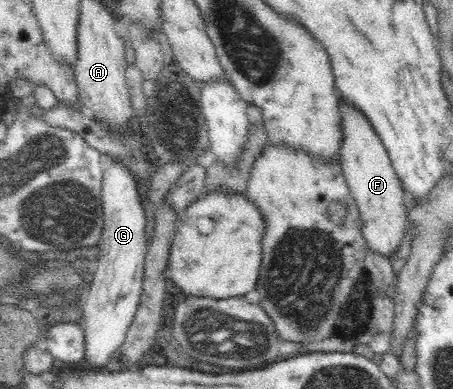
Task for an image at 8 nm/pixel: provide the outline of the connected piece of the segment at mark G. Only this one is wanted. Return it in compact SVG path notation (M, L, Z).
M115 159L110 167L104 170L102 192L100 192L103 206L103 232L100 243L97 245L100 247L100 256L98 256L92 283L78 311L86 349L83 370L100 370L108 365L111 356L118 351L126 338L143 292L145 259L149 243L148 235L145 233L145 212L137 191L138 180L136 175L128 171L122 163L115 162Z

